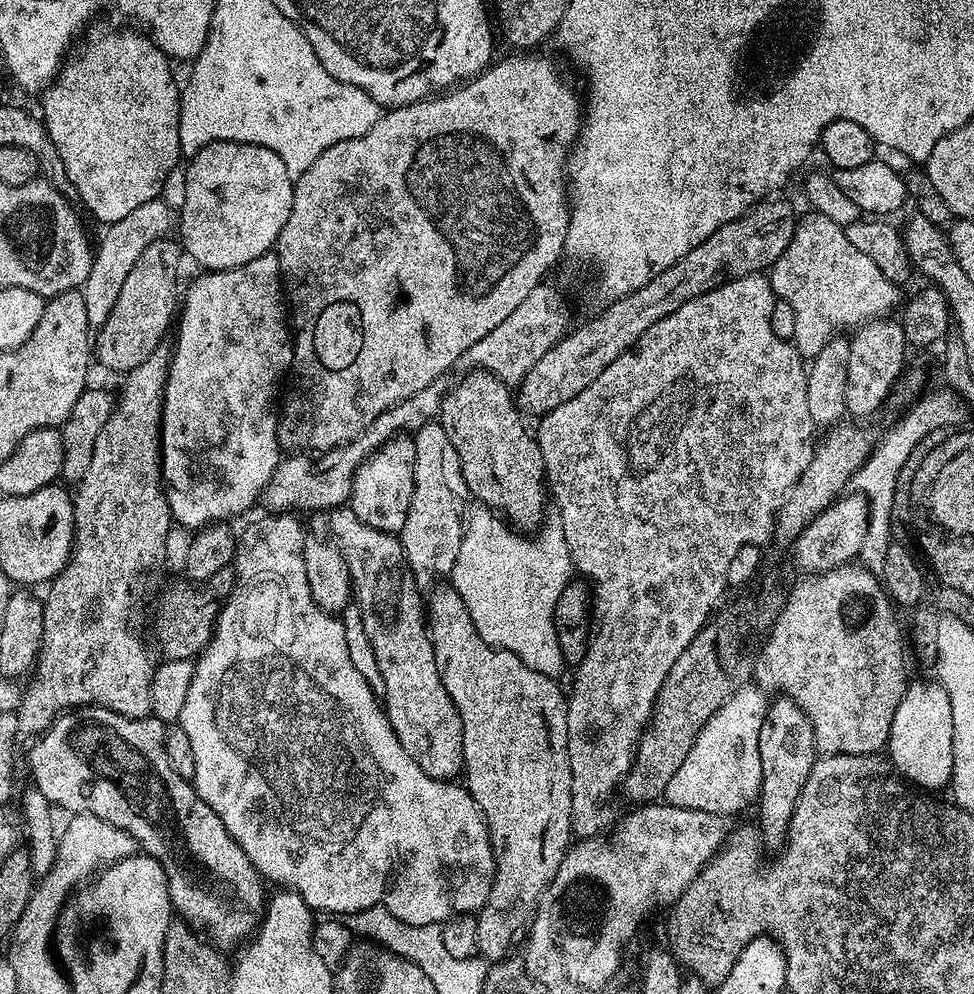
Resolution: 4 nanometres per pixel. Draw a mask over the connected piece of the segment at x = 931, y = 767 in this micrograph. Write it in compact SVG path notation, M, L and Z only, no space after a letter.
M935 679L909 683L902 702L898 702L898 710L894 710L886 756L893 769L917 789L947 789L951 785L954 770L954 718L950 710L950 694L946 694L946 690Z

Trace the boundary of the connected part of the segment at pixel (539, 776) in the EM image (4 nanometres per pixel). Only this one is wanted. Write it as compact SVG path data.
M437 583L427 593L426 602L426 623L432 638L434 662L446 686L446 694L450 694L462 718L462 776L468 779L468 792L488 821L488 836L496 853L496 877L490 898L481 906L476 921L479 951L489 961L499 962L513 951L512 943L516 939L519 941L531 924L542 894L548 889L548 883L554 878L564 853L574 840L566 692L556 685L553 677L526 666L526 662L512 652L487 644L482 634L478 634L474 618L470 618L470 610L466 610L466 602L462 602L458 590L451 583Z

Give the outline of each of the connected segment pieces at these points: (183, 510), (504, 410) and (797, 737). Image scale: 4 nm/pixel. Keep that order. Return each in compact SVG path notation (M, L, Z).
M275 251L267 252L266 254L262 254L258 258L254 258L254 262L246 262L242 266L238 266L237 268L228 268L224 272L213 272L211 270L205 271L204 276L200 276L196 281L193 282L192 285L188 288L188 293L183 293L182 296L182 307L178 312L178 323L174 328L174 336L176 332L176 349L173 347L170 352L170 359L168 361L168 381L166 382L166 386L164 387L164 410L162 416L162 422L160 423L160 471L162 473L162 483L166 489L166 495L168 498L168 509L172 511L173 521L177 525L180 524L184 528L192 528L191 530L199 530L201 528L207 528L209 524L219 524L221 522L231 521L233 518L231 516L240 516L244 511L247 510L248 507L251 506L252 503L259 501L264 494L264 487L268 485L270 482L270 478L274 474L274 470L278 465L280 465L280 461L282 459L282 449L280 443L276 440L276 425L278 423L277 413L272 412L272 399L276 396L276 383L280 380L280 375L283 372L287 373L292 366L292 354L294 351L294 340L290 335L290 320L286 315L286 293L282 287L282 281L280 278L280 263L278 262L278 258L276 257Z
M473 368L463 375L440 404L438 423L458 450L468 495L503 517L513 529L535 533L546 520L546 477L540 444L531 431L524 429L525 417L513 393L508 393L509 385L485 368Z
M777 695L769 703L758 734L758 754L762 758L758 831L767 843L769 840L779 845L787 837L788 823L794 814L798 794L802 794L802 786L806 786L806 778L810 778L810 770L818 759L810 718L806 718L804 711L788 696Z

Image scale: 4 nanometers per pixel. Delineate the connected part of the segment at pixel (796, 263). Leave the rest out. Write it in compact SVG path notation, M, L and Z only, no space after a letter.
M809 211L807 215L799 217L794 238L790 238L790 246L786 246L782 258L778 258L778 262L772 265L770 279L777 300L787 302L794 309L792 343L796 345L805 361L811 362L818 354L818 350L829 344L832 337L841 330L887 317L891 313L888 312L891 308L901 307L902 299L900 300L901 289L898 285L890 278L886 278L886 274L882 274L882 270L878 270L878 266L874 266L874 262L870 262L870 258L866 258L862 250L857 250L850 242L850 238L846 238L845 225L830 222L830 218L814 211Z

